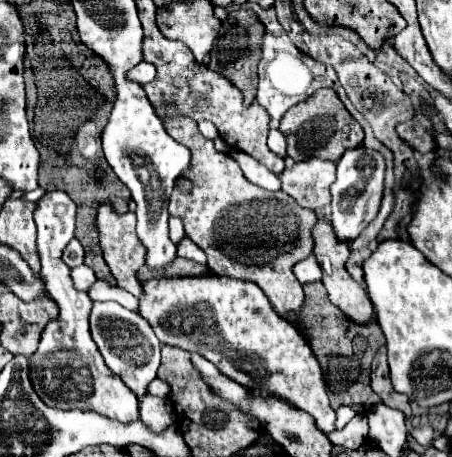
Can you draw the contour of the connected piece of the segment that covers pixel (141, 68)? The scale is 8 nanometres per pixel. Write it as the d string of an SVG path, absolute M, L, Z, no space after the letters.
M146 61L138 63L136 67L132 67L132 69L126 73L128 81L134 81L134 83L138 83L138 85L146 85L146 83L150 83L150 81L154 79L154 75L156 75L154 65L150 65L150 63L146 63Z

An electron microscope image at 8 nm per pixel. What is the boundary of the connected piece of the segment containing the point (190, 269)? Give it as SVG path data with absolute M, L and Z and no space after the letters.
M176 257L172 265L168 265L166 269L160 271L162 277L208 277L212 275L210 269L202 263L194 263L190 259L182 259L182 257Z

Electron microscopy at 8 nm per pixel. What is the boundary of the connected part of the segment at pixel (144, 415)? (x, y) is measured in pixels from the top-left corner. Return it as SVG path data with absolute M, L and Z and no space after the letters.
M154 395L142 397L140 399L140 421L146 423L150 431L160 433L176 421L174 407L170 405L170 401L154 397Z

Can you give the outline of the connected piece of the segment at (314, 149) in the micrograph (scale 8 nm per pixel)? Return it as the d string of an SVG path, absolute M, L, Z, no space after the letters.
M330 87L320 89L318 93L314 93L314 97L310 97L310 101L304 101L302 105L294 105L294 109L290 109L286 117L282 117L278 129L286 135L288 155L294 161L304 161L310 157L338 161L338 157L342 157L346 149L360 145L364 139L362 125L354 121L336 91Z

